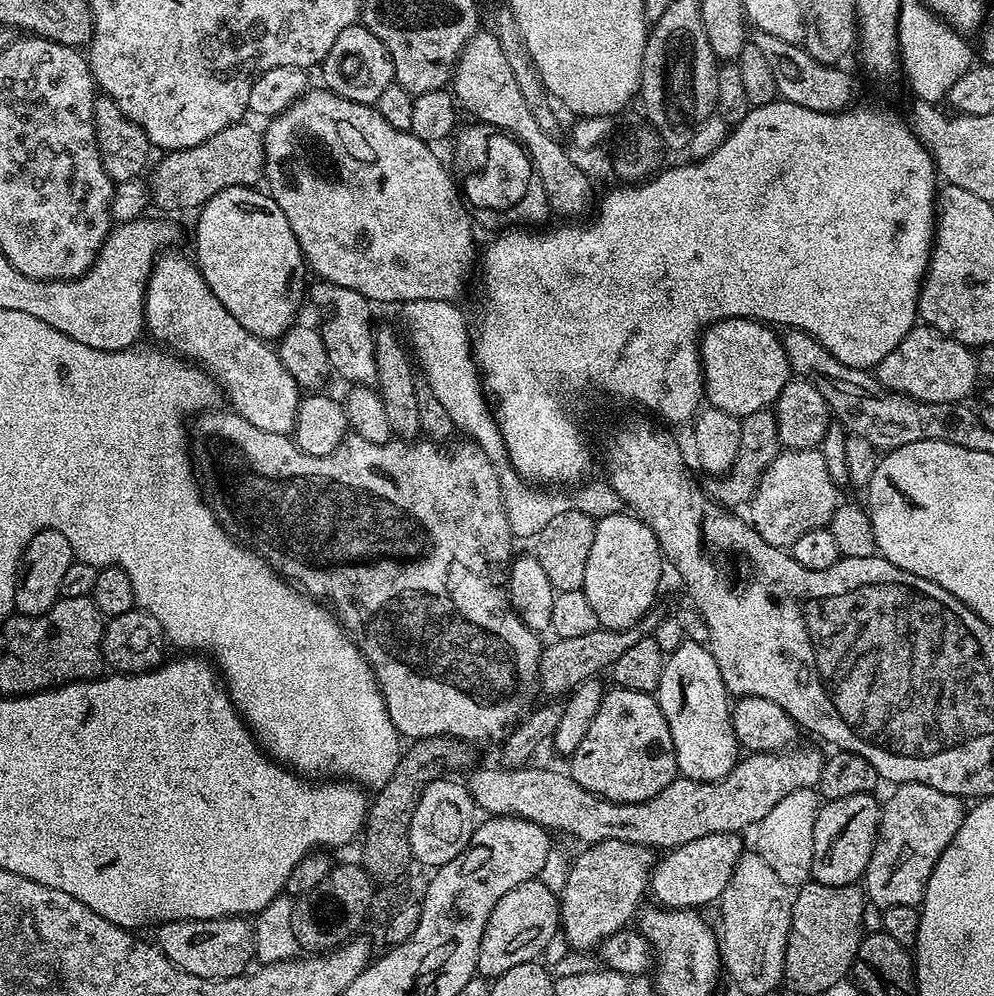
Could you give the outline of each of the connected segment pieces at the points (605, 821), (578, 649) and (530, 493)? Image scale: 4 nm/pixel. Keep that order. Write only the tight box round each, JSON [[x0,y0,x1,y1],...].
[[466,747,825,850],[538,615,654,698],[500,470,625,538]]

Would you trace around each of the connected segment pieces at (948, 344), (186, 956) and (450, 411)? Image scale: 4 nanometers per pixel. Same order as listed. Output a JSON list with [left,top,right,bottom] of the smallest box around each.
[[874,322,978,404],[154,916,258,980],[402,300,505,462]]

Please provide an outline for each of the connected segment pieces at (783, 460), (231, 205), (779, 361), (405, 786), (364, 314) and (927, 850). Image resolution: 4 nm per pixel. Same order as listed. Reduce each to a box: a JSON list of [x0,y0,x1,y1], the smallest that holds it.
[[750,448,838,550],[194,186,306,341],[699,316,790,418],[360,736,473,885],[310,282,378,386],[862,784,966,910]]

